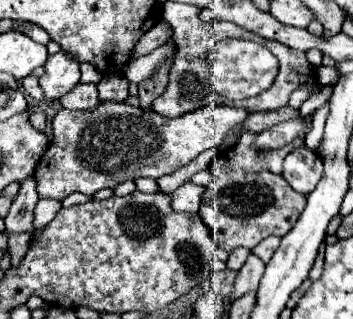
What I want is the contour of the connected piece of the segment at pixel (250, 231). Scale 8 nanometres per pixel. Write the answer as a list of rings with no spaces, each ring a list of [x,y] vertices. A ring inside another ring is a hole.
[[[248,132],[236,146],[218,152],[210,164],[212,184],[206,188],[200,202],[200,216],[212,230],[216,246],[226,252],[232,252],[238,246],[256,248],[272,234],[284,236],[294,228],[306,204],[306,198],[292,190],[282,176],[272,174],[264,164],[260,164],[258,150],[252,148],[254,136],[254,132]]]

